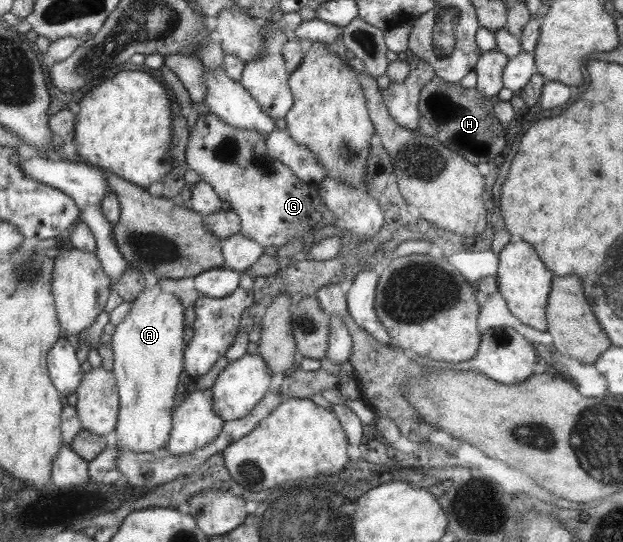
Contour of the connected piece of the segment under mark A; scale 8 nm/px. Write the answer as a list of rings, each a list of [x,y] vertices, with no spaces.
[[[157,284],[142,290],[131,305],[123,321],[114,326],[109,343],[113,353],[111,371],[120,399],[115,446],[118,450],[148,454],[165,447],[173,429],[172,405],[182,373],[184,309],[174,294],[163,292]]]

